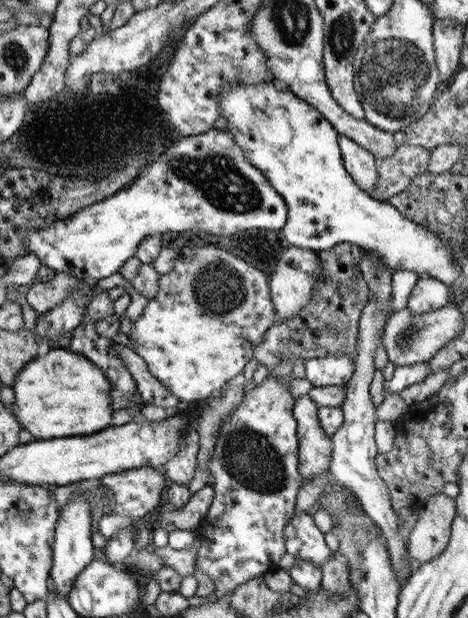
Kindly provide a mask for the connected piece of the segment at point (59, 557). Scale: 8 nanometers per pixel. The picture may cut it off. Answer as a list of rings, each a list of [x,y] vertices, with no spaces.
[[[78,493],[70,503],[58,510],[58,521],[54,527],[54,537],[52,542],[52,563],[49,577],[51,578],[51,588],[59,594],[66,597],[72,588],[74,579],[88,563],[93,560],[94,548],[91,544],[90,531],[90,507],[84,501],[84,495]]]

